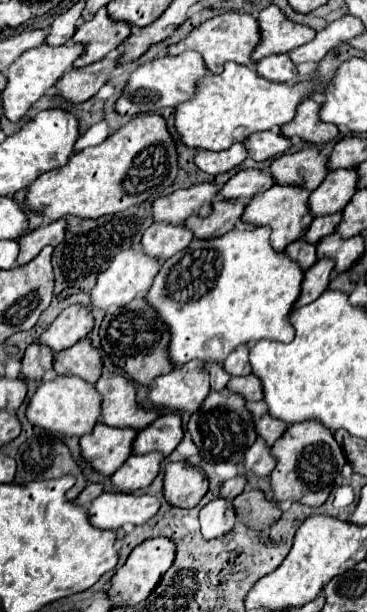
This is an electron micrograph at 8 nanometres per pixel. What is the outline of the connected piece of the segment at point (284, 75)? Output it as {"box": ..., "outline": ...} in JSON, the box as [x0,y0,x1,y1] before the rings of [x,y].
{"box":[255,54,297,84],"outline":[[[273,54],[273,56],[263,58],[257,64],[255,72],[257,72],[257,76],[265,76],[265,80],[279,82],[279,84],[291,82],[297,76],[295,64],[289,60],[287,54]]]}

